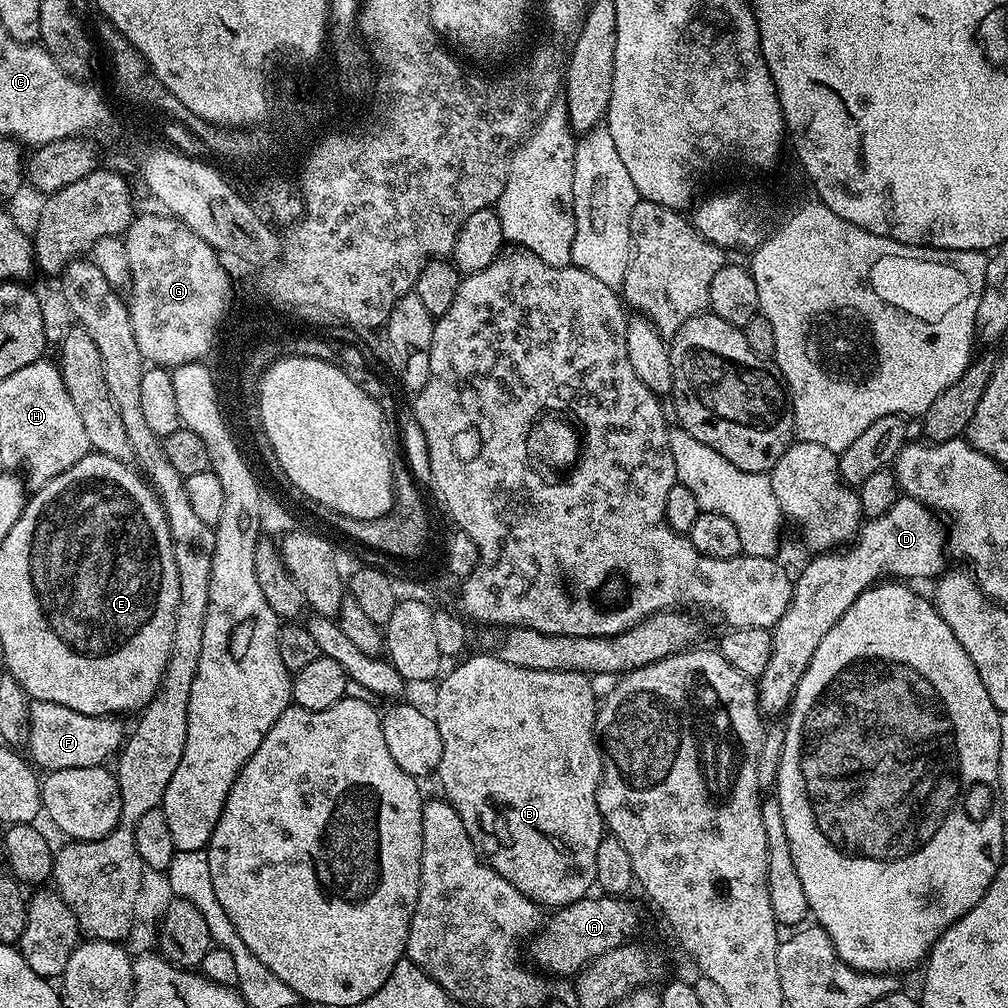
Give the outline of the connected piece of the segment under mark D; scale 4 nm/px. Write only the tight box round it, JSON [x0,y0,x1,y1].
[756,495,946,718]

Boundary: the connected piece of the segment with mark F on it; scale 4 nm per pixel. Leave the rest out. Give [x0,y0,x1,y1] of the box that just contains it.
[27,700,126,772]

